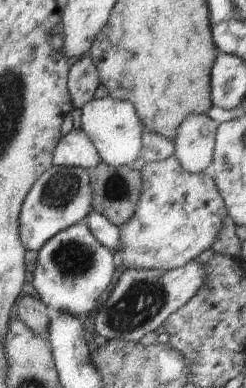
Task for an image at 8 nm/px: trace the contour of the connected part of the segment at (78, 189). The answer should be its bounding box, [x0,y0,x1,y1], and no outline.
[19,164,92,252]

